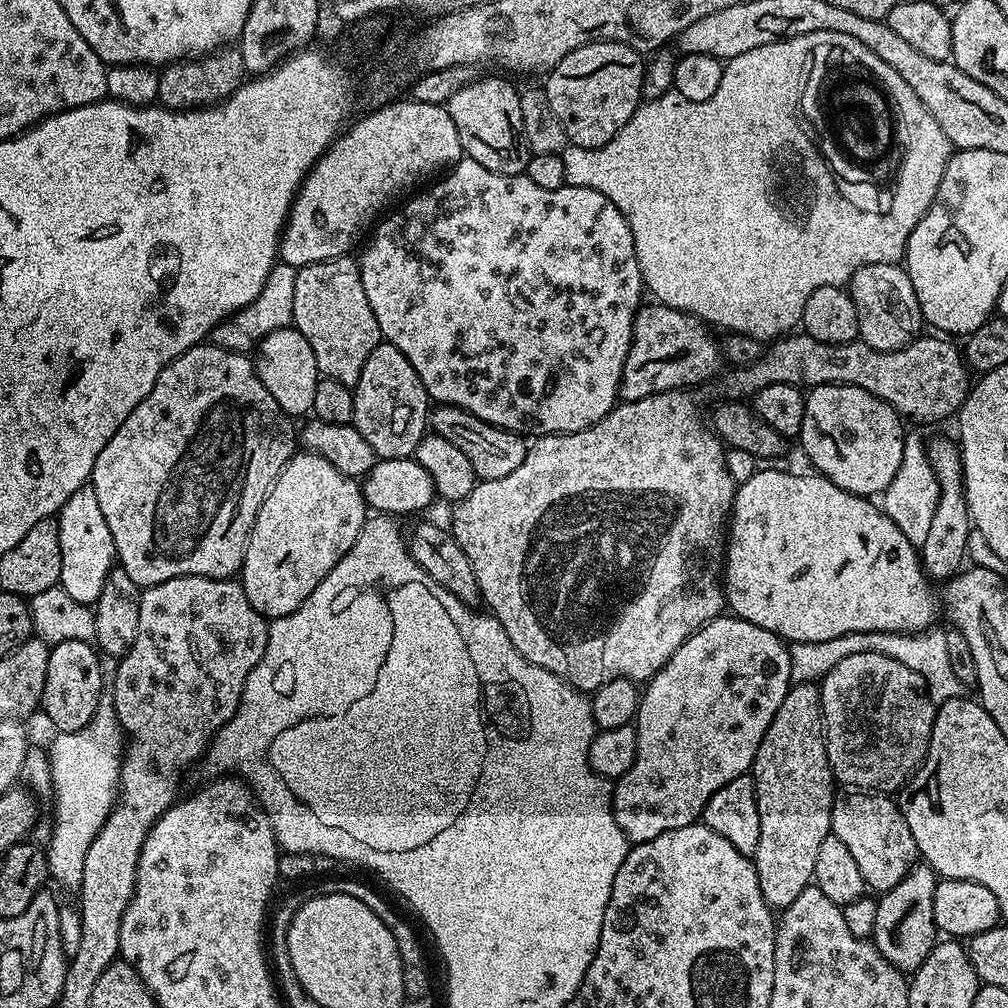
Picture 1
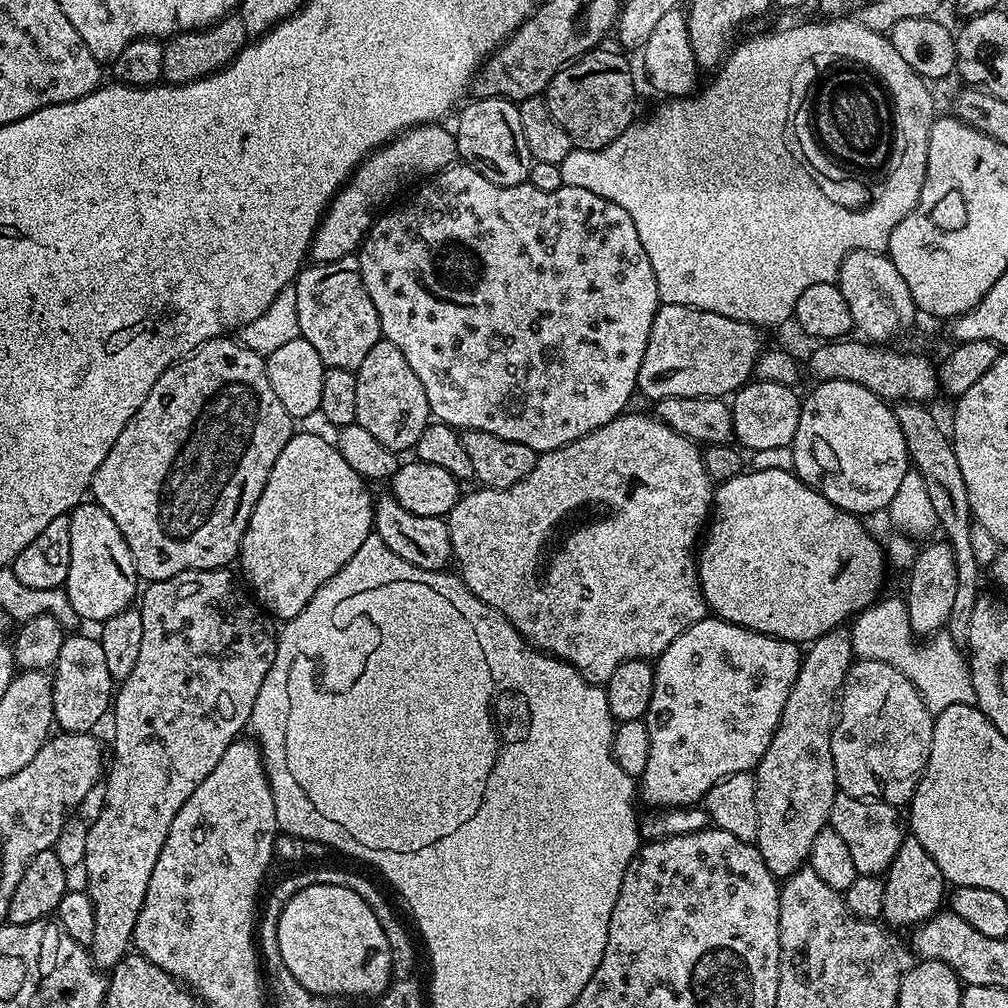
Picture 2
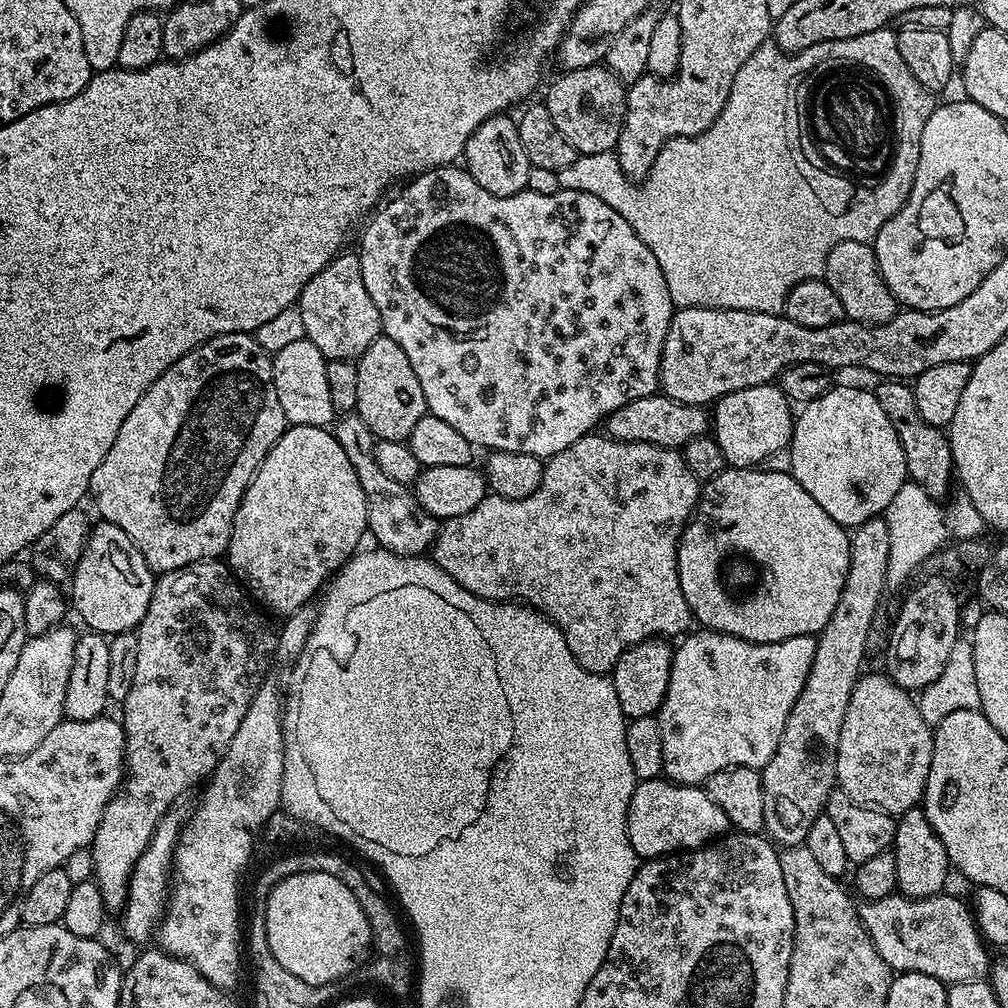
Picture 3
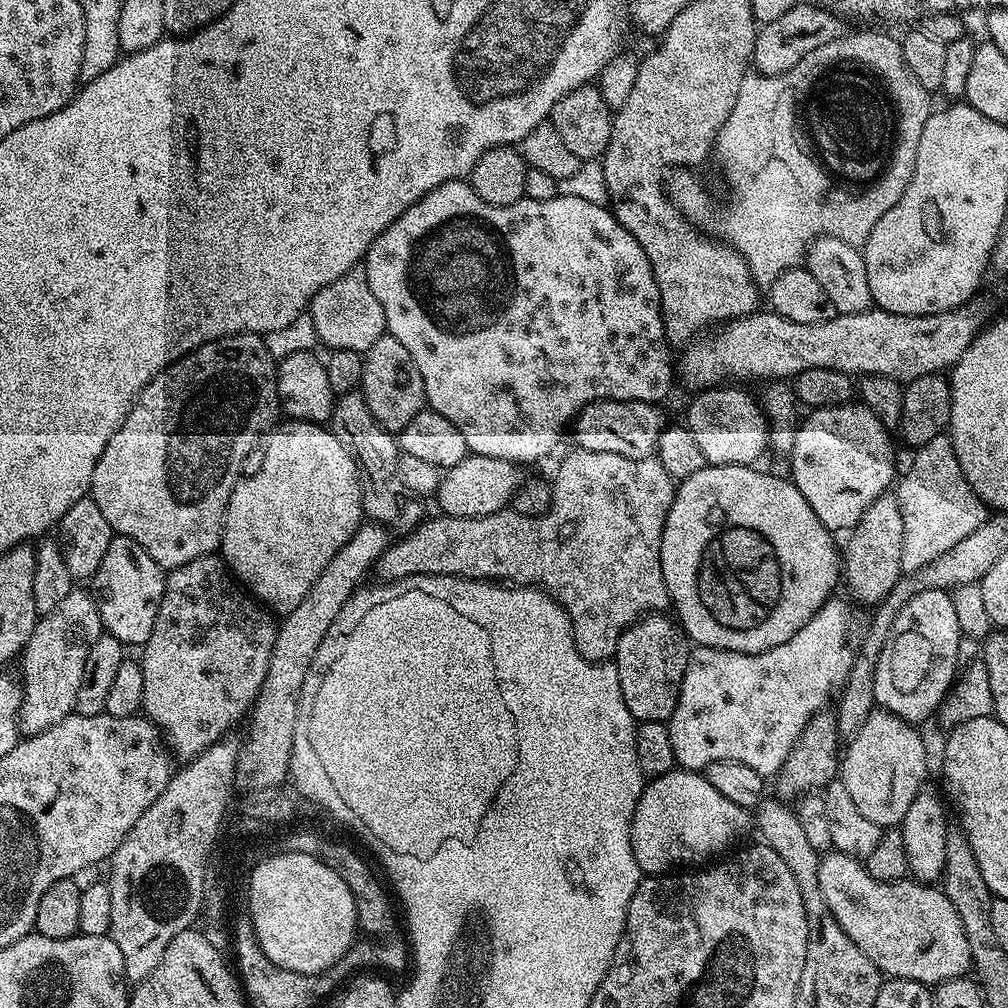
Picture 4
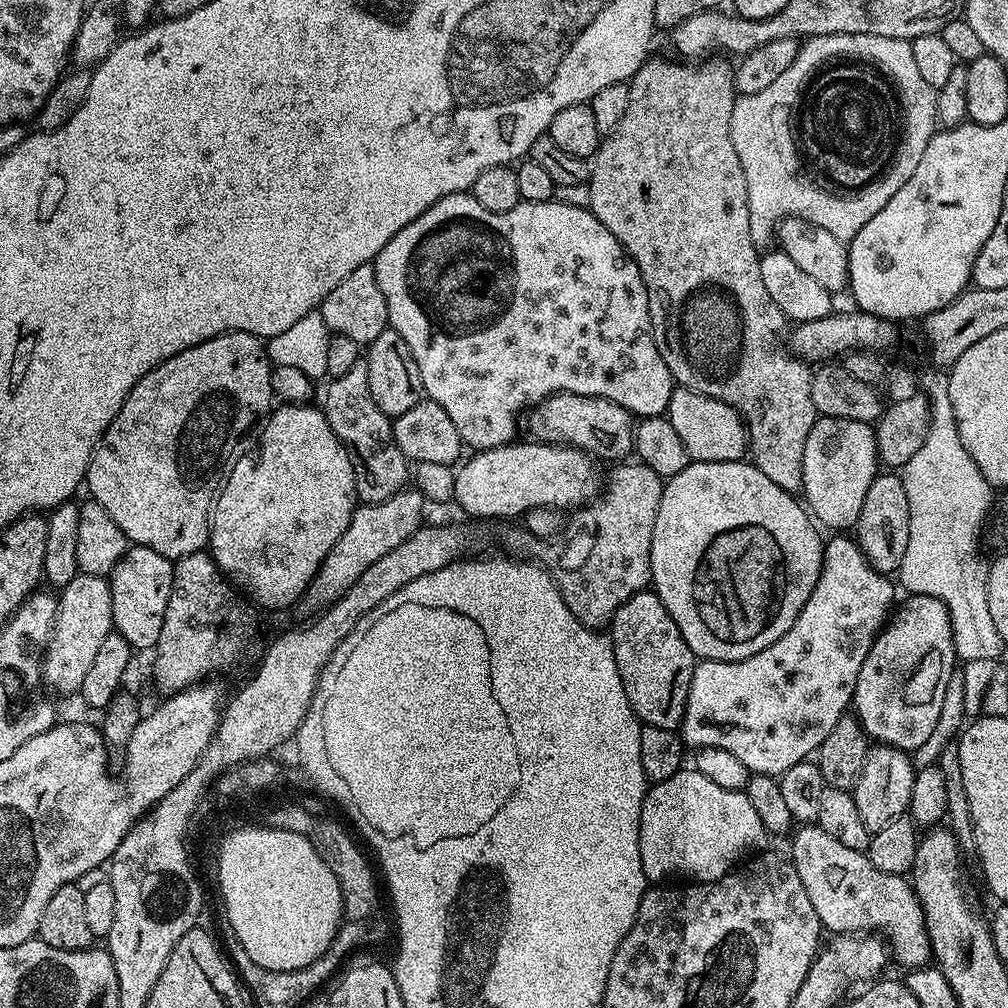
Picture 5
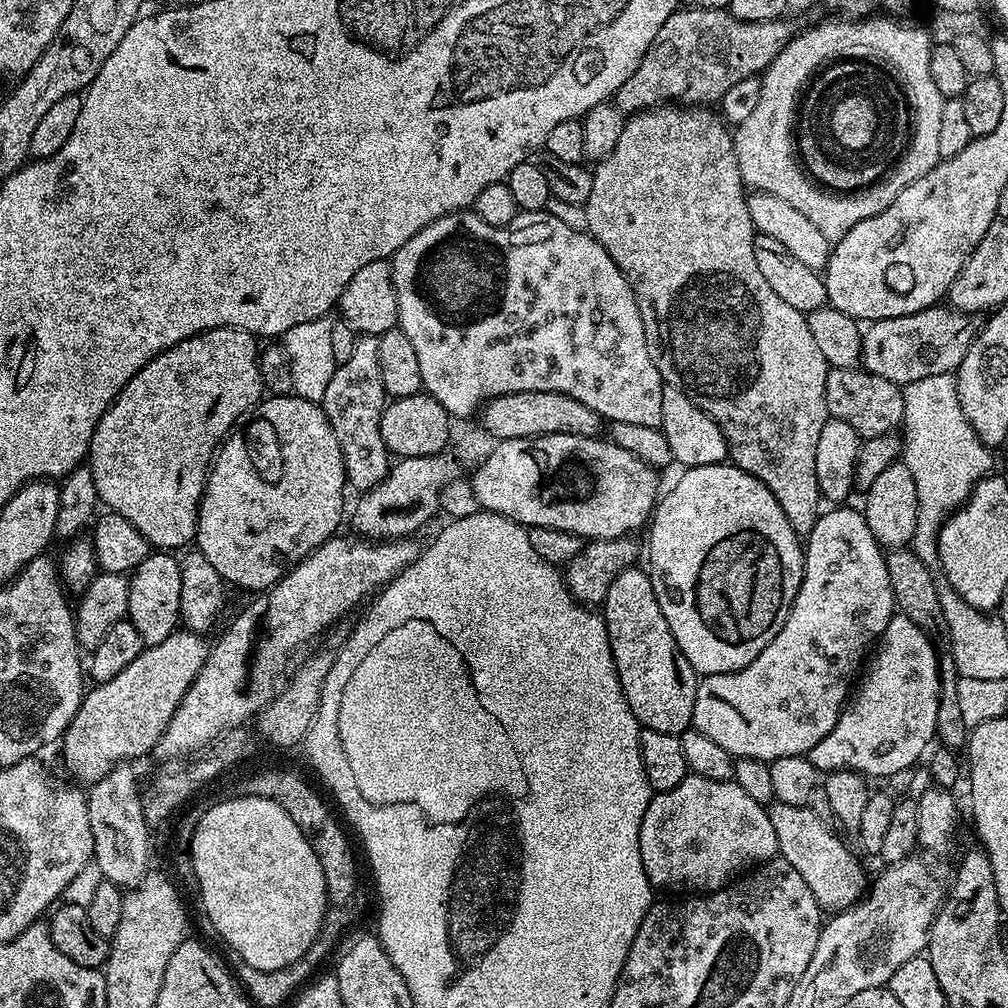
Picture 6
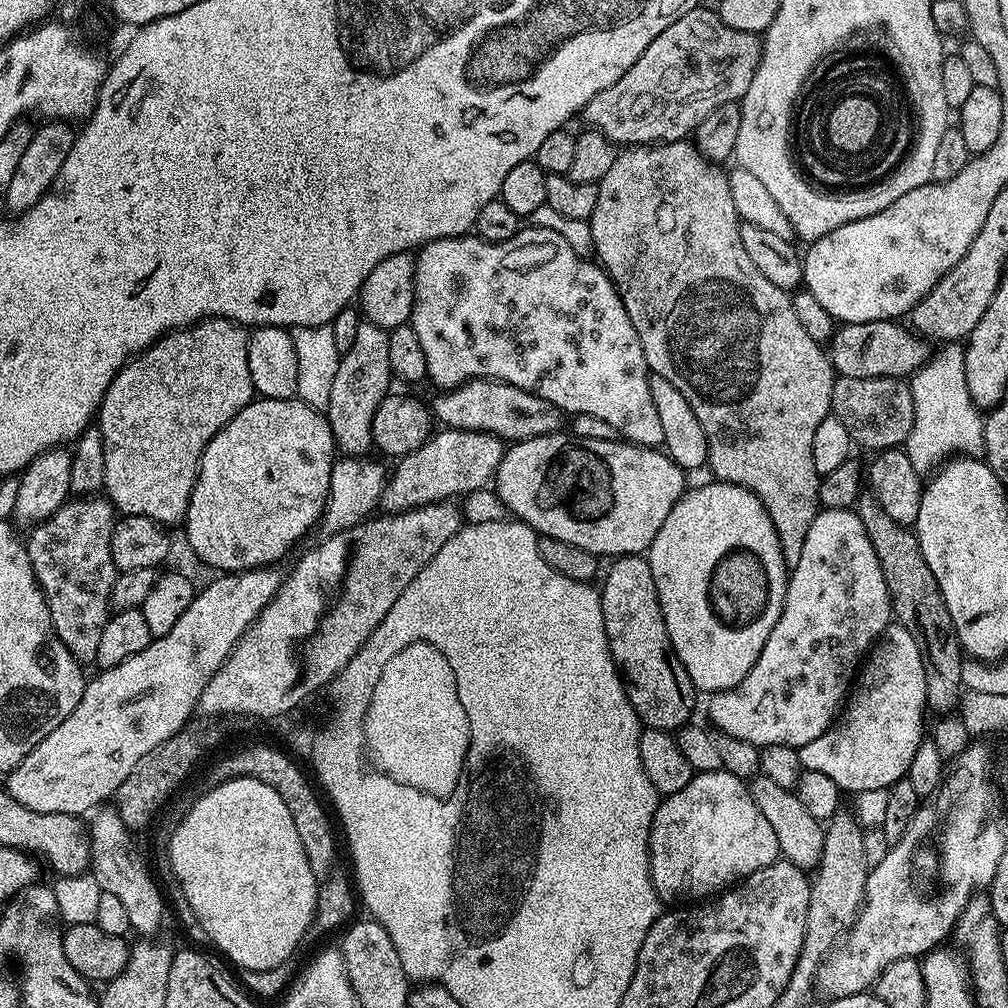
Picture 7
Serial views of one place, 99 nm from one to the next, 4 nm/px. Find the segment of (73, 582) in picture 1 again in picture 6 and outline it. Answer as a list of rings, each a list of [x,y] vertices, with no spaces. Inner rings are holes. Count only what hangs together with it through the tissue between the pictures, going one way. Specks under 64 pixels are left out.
[[[164,550],[153,551],[133,572],[130,573],[128,581],[128,614],[127,620],[132,623],[134,630],[138,630],[140,637],[144,639],[145,645],[161,644],[177,631],[180,619],[180,603],[182,602],[182,574],[180,573],[181,561],[175,560],[175,555]]]

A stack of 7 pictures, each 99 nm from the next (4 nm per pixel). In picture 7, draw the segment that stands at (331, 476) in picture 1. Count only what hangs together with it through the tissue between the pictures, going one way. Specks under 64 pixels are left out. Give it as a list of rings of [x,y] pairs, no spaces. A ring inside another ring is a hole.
[[[263,398],[253,399],[218,434],[214,434],[212,441],[206,446],[206,450],[200,459],[200,466],[196,470],[196,485],[190,494],[188,512],[182,521],[182,529],[188,535],[188,544],[192,552],[204,564],[212,568],[220,568],[221,573],[225,572],[247,572],[250,568],[266,568],[275,565],[315,524],[321,523],[324,507],[328,501],[330,490],[330,474],[332,473],[332,462],[337,459],[338,449],[332,431],[328,425],[327,415],[323,411],[311,408],[309,404],[303,404],[300,399],[291,400],[266,400]]]

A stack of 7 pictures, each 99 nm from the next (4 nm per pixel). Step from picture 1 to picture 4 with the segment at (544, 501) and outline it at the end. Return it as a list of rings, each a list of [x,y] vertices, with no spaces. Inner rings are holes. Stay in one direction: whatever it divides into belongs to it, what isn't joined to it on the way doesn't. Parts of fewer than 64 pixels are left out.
[[[576,448],[572,450],[572,453],[561,462],[556,468],[556,480],[551,481],[552,485],[552,507],[546,509],[541,516],[527,516],[526,514],[518,514],[515,510],[505,510],[502,512],[495,512],[494,514],[486,514],[485,516],[479,516],[478,518],[458,518],[457,516],[445,516],[443,514],[436,514],[436,517],[425,519],[423,524],[420,524],[412,532],[405,532],[399,537],[397,542],[389,543],[387,550],[376,559],[374,565],[374,576],[376,572],[377,581],[391,582],[393,580],[404,580],[408,576],[461,576],[464,580],[490,580],[493,582],[503,582],[509,586],[535,586],[543,588],[549,596],[553,596],[558,603],[566,610],[566,614],[570,618],[572,623],[572,633],[576,639],[576,645],[578,650],[582,654],[582,658],[587,660],[595,660],[597,662],[608,662],[615,657],[616,647],[618,646],[618,638],[627,630],[635,620],[639,620],[641,616],[645,614],[660,614],[669,607],[670,601],[668,598],[668,591],[666,590],[666,582],[662,578],[662,562],[660,561],[660,547],[662,546],[662,530],[666,526],[666,514],[670,510],[670,506],[674,502],[676,497],[676,485],[677,481],[663,468],[663,464],[657,458],[622,458],[622,454],[598,454],[598,450],[582,450]]]

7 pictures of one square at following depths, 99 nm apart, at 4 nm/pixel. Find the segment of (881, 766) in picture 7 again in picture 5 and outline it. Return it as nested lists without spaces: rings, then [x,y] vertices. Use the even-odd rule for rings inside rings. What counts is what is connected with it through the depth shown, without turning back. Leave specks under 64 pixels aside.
[[[912,594],[907,599],[901,608],[899,605],[895,609],[894,615],[885,623],[880,635],[870,646],[870,654],[866,654],[862,670],[858,670],[858,682],[852,695],[851,707],[856,719],[864,727],[865,736],[877,745],[901,748],[912,754],[915,753],[915,748],[922,747],[935,734],[936,727],[940,724],[944,699],[948,696],[948,683],[952,680],[952,671],[955,668],[955,672],[957,671],[958,657],[954,650],[948,605],[933,596]]]

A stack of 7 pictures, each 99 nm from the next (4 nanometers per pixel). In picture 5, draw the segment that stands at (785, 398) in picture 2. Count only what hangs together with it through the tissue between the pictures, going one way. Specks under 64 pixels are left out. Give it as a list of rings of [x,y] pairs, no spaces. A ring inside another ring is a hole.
[[[679,386],[673,387],[666,417],[670,425],[674,426],[676,434],[682,438],[682,444],[693,461],[744,460],[749,451],[748,430],[740,413],[726,402],[720,402],[718,398],[710,398],[706,394],[698,394]]]

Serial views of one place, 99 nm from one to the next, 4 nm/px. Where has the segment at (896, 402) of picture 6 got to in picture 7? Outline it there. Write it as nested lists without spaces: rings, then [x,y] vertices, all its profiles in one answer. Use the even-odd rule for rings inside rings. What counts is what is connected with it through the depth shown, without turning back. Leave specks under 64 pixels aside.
[[[837,375],[832,391],[831,415],[846,426],[853,445],[871,450],[887,450],[907,445],[914,426],[914,394],[907,379],[894,376],[882,378],[850,378]]]

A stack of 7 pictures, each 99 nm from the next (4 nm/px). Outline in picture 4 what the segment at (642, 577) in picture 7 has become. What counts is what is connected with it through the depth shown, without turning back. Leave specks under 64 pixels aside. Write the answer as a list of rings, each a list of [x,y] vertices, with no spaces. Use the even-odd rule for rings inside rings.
[[[645,614],[618,638],[614,663],[618,682],[622,686],[622,698],[626,698],[626,710],[641,724],[666,722],[678,706],[678,694],[682,690],[682,678],[686,674],[690,641],[679,623],[664,614]]]

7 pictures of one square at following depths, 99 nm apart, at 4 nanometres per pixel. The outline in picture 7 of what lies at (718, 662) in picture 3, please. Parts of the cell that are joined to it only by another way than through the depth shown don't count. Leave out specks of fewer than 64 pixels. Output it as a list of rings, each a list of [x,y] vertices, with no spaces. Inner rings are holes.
[[[852,508],[821,510],[814,522],[810,522],[810,530],[806,530],[802,558],[791,565],[784,609],[774,630],[770,630],[766,646],[762,646],[754,666],[738,686],[715,693],[709,699],[712,700],[708,704],[711,727],[734,738],[742,738],[742,742],[755,744],[759,749],[773,744],[798,750],[806,746],[806,742],[814,742],[814,738],[832,727],[862,661],[884,635],[892,619],[886,578],[878,554],[874,554],[874,546],[866,534],[866,526],[862,526],[862,518]]]

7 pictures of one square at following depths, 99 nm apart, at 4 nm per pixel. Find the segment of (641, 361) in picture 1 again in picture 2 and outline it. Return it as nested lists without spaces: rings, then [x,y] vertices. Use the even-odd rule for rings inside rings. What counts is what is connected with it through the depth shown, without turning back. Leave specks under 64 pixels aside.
[[[661,303],[650,330],[650,342],[646,342],[646,354],[642,354],[642,366],[638,366],[636,387],[639,395],[649,396],[652,402],[671,396],[731,397],[749,383],[762,351],[760,332],[755,324],[726,318],[722,314]]]

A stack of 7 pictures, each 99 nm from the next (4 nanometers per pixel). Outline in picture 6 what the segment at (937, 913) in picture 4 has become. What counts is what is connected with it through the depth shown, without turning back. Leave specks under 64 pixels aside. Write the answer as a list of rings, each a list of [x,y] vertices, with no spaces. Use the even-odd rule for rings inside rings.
[[[776,802],[768,808],[768,817],[770,826],[774,826],[779,859],[790,862],[790,866],[802,874],[820,909],[828,914],[843,912],[865,895],[870,880],[864,877],[859,858],[832,833],[833,825],[828,825],[829,821],[818,815],[815,808],[786,806]]]

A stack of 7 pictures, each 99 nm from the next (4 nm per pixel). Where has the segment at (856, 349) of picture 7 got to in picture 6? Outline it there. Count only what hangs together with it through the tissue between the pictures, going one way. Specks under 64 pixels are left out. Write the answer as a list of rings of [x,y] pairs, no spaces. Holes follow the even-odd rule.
[[[937,306],[898,318],[871,321],[862,332],[860,364],[865,372],[901,386],[934,374],[955,373],[976,337],[976,320],[975,315],[957,312],[951,306]]]

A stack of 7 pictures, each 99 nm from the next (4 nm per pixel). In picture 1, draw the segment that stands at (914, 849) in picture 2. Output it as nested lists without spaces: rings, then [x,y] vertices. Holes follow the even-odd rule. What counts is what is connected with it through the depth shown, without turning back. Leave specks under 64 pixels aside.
[[[920,862],[888,892],[877,899],[878,915],[870,937],[882,958],[905,974],[911,974],[926,962],[930,950],[938,943],[938,929],[934,922],[934,890],[938,877],[927,864]]]

